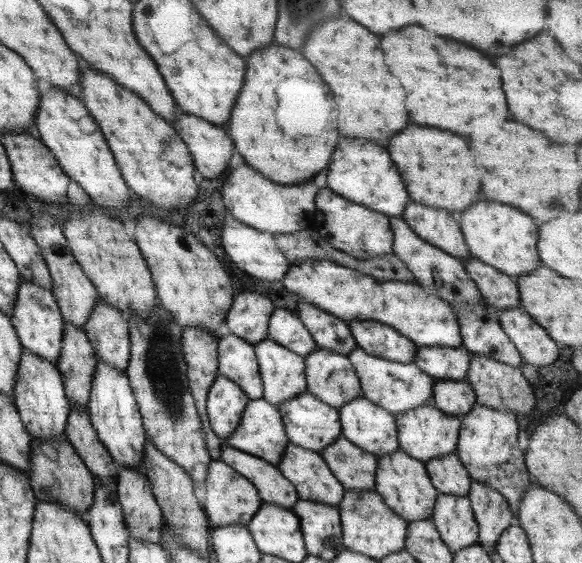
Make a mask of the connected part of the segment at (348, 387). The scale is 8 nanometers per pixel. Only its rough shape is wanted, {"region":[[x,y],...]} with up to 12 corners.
{"region":[[346,356],[303,361],[306,392],[338,410],[361,396]]}

